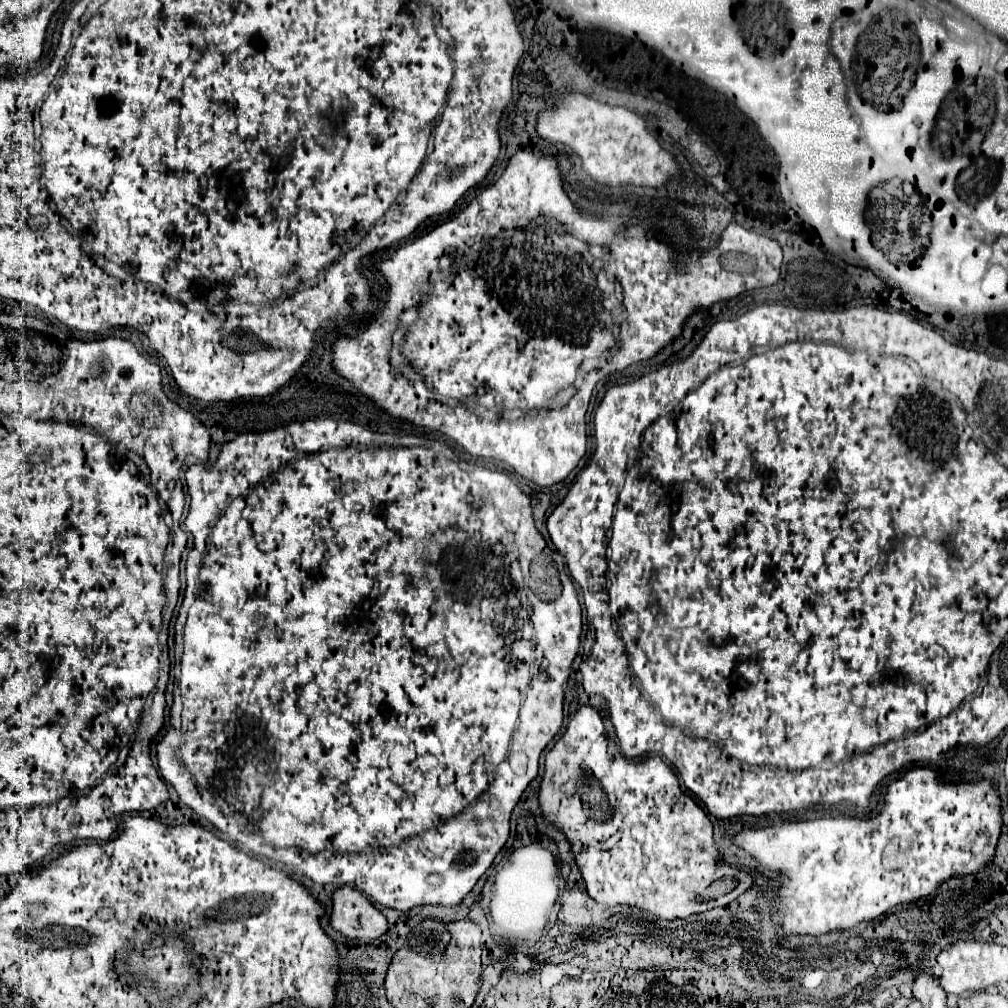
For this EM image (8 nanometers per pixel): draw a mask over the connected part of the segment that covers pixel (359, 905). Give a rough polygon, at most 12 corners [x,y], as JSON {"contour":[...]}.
{"contour":[[352,887],[334,895],[330,925],[378,939],[386,917]]}

